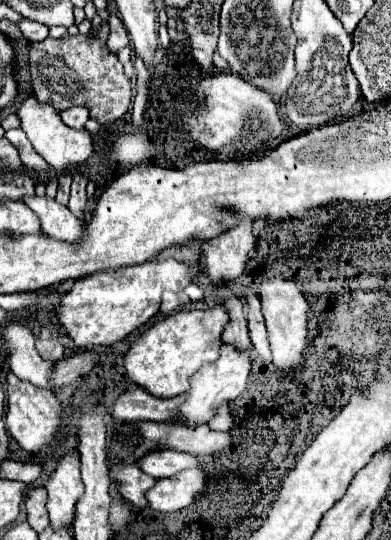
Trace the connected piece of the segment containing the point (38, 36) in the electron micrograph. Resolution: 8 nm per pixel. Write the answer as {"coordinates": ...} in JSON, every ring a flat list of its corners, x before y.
{"coordinates":[[24,18,24,20,16,22,16,26,22,32,22,36,26,40,30,40,30,42,40,42,40,40,44,40,48,36,48,26,40,24,40,22,30,22,30,20]]}

